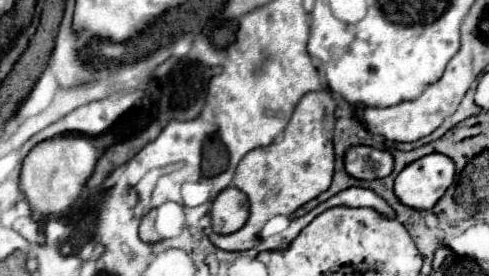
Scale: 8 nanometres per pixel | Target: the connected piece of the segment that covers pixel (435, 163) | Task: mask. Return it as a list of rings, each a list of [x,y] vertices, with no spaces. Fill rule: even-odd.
[[[428,154],[406,166],[394,184],[402,204],[416,210],[430,210],[454,182],[456,166],[444,154]]]

